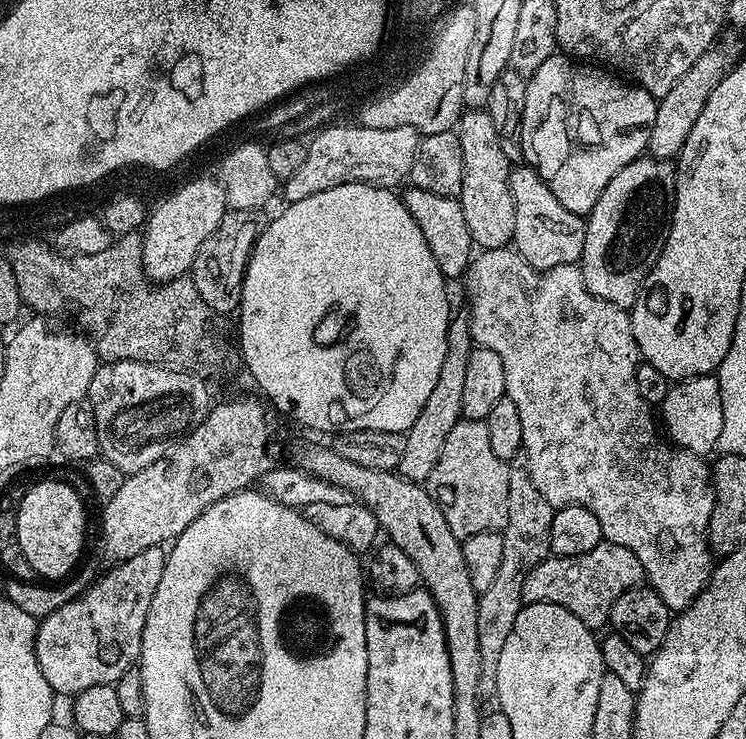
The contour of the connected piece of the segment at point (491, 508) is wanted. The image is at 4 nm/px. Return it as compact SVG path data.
M461 418L450 430L446 442L442 446L442 455L438 457L438 466L430 470L426 487L430 498L438 502L442 515L446 518L446 526L454 530L454 534L463 541L468 536L483 532L500 532L508 525L508 499L510 498L509 461L498 458L490 447L490 430L483 420L466 420Z

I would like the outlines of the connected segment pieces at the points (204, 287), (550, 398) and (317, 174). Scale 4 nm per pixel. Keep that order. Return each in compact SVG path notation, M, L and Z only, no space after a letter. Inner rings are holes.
M254 208L231 209L224 213L222 222L218 222L214 234L210 234L210 238L206 238L206 242L202 242L198 246L198 254L194 258L190 269L190 278L194 282L198 294L202 294L202 302L206 302L206 306L210 306L210 310L221 314L229 314L228 312L235 313L239 309L244 275L252 257L256 239L260 237L266 223L265 217L262 218L260 215L261 213Z
M512 246L477 251L472 261L468 263L468 271L462 277L463 284L468 291L466 315L473 341L479 347L494 350L494 354L502 358L502 370L506 370L506 395L512 399L514 406L518 406L518 419L522 422L524 443L522 451L528 459L526 467L534 486L538 486L538 494L542 494L546 502L550 502L553 510L571 504L586 506L586 510L594 510L594 514L598 514L598 522L602 522L605 541L626 546L626 550L630 550L634 558L642 562L647 583L659 594L662 602L666 602L669 613L675 614L690 607L698 598L700 591L707 586L708 579L712 577L714 553L708 546L708 523L714 510L716 492L712 489L712 473L705 457L695 456L690 450L672 443L671 439L660 440L659 434L656 433L657 417L650 405L638 394L636 368L642 363L642 357L634 342L631 315L625 309L614 306L614 302L606 302L599 300L597 296L592 296L590 290L586 290L586 282L576 264L554 266L550 270L539 272L537 268L527 264L522 254Z
M356 122L349 129L323 131L312 145L308 160L302 161L300 172L291 182L286 182L287 203L302 202L302 198L310 198L310 194L322 194L322 190L343 184L377 184L379 188L395 189L396 184L403 185L408 180L421 139L421 133L410 126L365 128Z

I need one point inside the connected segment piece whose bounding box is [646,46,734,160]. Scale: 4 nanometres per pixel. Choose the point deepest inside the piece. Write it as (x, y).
(676, 112)

